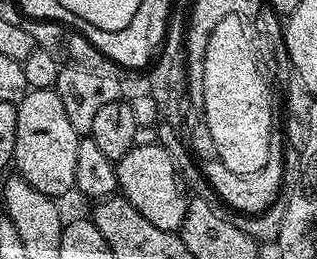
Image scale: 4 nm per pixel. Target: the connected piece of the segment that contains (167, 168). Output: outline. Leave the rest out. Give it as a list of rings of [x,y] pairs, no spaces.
[[[162,142],[129,149],[125,157],[117,160],[115,172],[122,198],[131,202],[133,209],[137,209],[137,213],[141,213],[145,221],[166,231],[178,232],[182,228],[189,194],[175,167],[175,159],[164,149]]]

